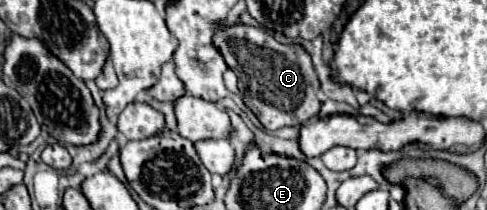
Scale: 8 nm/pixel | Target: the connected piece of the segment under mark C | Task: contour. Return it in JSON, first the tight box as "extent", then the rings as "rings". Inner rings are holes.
{"extent":[214,24,320,130],"rings":[[[222,24],[222,28],[218,28],[218,32],[214,34],[214,46],[222,52],[228,68],[232,68],[238,76],[238,88],[240,92],[244,92],[242,100],[244,104],[256,114],[256,118],[262,122],[264,128],[268,130],[278,130],[284,126],[296,126],[296,124],[304,124],[310,118],[318,116],[320,112],[320,100],[316,96],[320,84],[318,84],[318,76],[314,72],[312,60],[308,56],[308,52],[298,46],[298,44],[280,44],[272,34],[264,32],[262,28],[256,26],[248,26],[248,24]]]}

